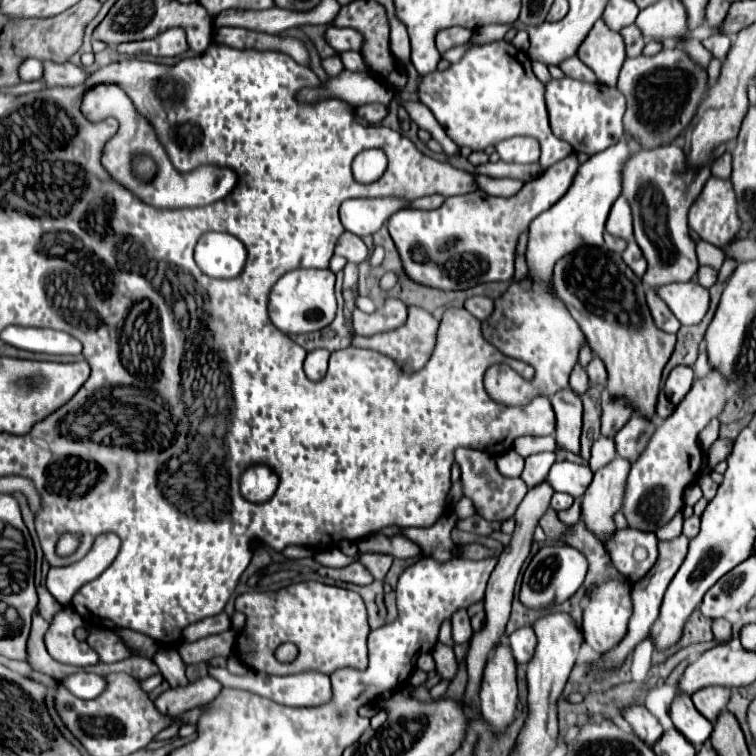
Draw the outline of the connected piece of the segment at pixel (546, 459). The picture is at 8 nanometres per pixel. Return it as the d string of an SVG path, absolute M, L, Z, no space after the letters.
M540 452L540 454L532 454L526 458L526 466L522 472L522 480L526 482L528 488L536 486L538 482L544 482L548 476L550 466L556 462L554 452Z

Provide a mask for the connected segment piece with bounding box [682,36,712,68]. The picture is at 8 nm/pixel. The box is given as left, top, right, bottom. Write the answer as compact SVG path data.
M688 36L686 38L686 42L682 40L682 46L684 46L684 50L698 62L698 64L702 64L704 68L708 66L708 62L710 62L710 58L712 58L712 54L696 40L696 38L692 38L692 36Z

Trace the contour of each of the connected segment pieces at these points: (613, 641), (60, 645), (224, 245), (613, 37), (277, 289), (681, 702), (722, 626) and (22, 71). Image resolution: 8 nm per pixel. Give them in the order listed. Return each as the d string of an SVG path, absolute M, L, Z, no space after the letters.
M610 580L610 582L598 586L598 588L590 594L588 606L584 608L582 632L584 632L586 644L590 644L598 654L606 654L606 652L612 650L614 646L618 646L618 642L626 636L630 614L632 614L630 586L626 586L626 584L618 582L618 580Z
M64 606L54 614L50 628L44 634L46 650L54 660L70 666L90 666L98 662L98 654L86 642L74 638L77 627L84 625L81 616L70 606Z
M206 232L196 244L196 264L212 278L236 278L246 262L246 248L230 234Z
M598 20L578 48L578 58L598 76L604 86L614 86L626 60L622 36L608 30L604 20Z
M294 270L282 276L270 292L270 320L284 334L306 334L328 326L336 314L334 272L330 270Z
M678 692L670 704L668 714L670 714L670 720L674 722L676 730L680 730L686 736L686 740L694 744L696 750L710 738L712 724L706 722L706 718L702 718L702 714L698 714L690 696Z
M716 618L712 620L712 634L716 640L724 642L730 640L730 622L726 618Z
M26 58L18 68L20 80L40 80L42 78L42 62L36 58Z

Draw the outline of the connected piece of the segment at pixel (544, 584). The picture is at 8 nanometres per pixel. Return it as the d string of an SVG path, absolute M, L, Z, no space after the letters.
M544 546L530 560L530 564L524 572L524 580L522 580L522 588L520 588L520 602L530 610L542 610L548 606L562 604L582 586L586 572L588 572L588 560L576 548Z

